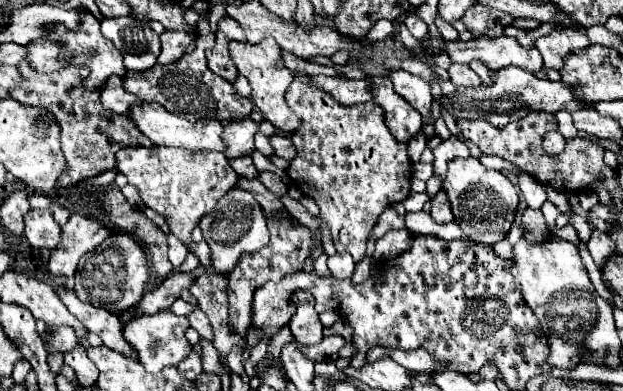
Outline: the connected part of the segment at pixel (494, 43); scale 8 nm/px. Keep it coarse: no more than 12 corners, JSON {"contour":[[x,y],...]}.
{"contour":[[515,37],[475,41],[429,39],[433,59],[445,49],[455,63],[485,61],[491,69],[509,65],[539,71],[543,59]]}

